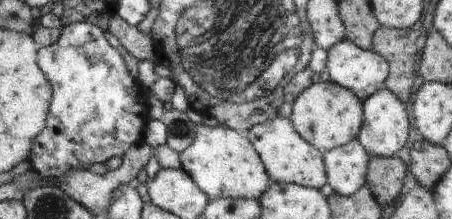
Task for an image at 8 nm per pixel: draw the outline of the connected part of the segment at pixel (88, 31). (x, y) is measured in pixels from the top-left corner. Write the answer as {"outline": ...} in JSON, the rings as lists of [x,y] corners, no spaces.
{"outline":[[[78,22],[64,25],[61,28],[59,40],[51,46],[46,46],[39,50],[39,64],[43,64],[43,72],[47,72],[47,76],[51,76],[51,84],[55,84],[55,100],[50,100],[51,104],[51,120],[47,120],[47,132],[43,132],[43,136],[39,136],[39,144],[35,144],[35,152],[31,152],[29,156],[30,166],[42,177],[51,178],[59,177],[67,173],[71,169],[89,168],[91,164],[105,164],[110,158],[120,158],[126,155],[126,152],[135,145],[143,142],[143,125],[147,122],[147,94],[137,80],[131,77],[129,70],[125,68],[125,62],[121,58],[121,54],[117,48],[113,48],[107,40],[103,29],[89,24],[89,22]]]}

